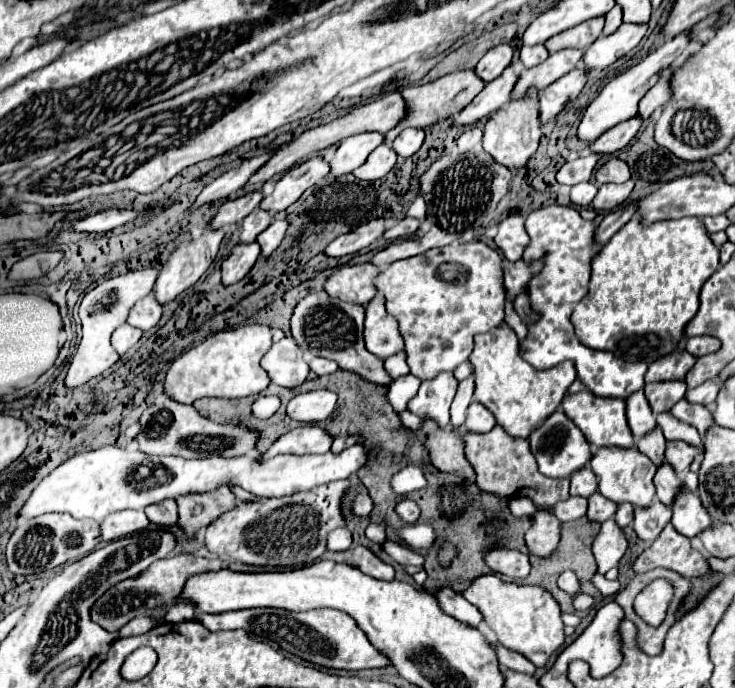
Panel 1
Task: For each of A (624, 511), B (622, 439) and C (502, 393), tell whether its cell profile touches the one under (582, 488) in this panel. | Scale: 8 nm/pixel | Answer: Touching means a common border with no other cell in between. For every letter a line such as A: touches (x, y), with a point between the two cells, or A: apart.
A: apart
B: apart
C: apart

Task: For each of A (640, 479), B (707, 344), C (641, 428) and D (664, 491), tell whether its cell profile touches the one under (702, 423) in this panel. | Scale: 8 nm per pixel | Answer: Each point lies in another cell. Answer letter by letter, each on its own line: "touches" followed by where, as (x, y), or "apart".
A: apart
B: apart
C: apart
D: apart

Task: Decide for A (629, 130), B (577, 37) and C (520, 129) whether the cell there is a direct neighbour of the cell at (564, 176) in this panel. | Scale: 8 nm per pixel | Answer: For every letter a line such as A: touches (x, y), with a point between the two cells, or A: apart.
A: touches (594, 152)
B: apart
C: apart

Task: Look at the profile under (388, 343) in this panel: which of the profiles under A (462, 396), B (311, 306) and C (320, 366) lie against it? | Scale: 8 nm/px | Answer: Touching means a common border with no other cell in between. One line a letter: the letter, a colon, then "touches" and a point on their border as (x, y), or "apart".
A: apart
B: touches (363, 338)
C: apart

